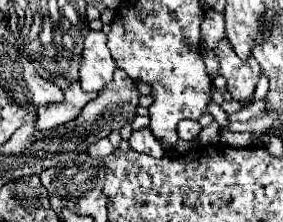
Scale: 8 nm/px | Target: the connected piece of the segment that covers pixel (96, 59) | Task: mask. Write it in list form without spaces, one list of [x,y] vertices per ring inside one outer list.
[[[102,30],[88,32],[84,40],[84,52],[80,62],[80,84],[86,92],[100,92],[116,70],[116,64],[106,46],[106,34]]]

